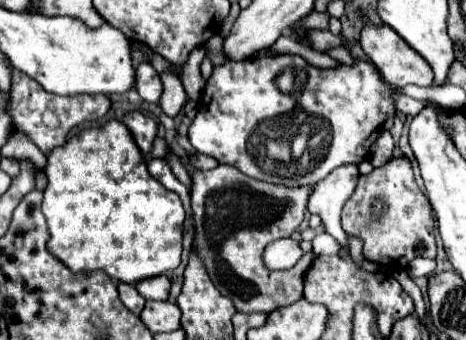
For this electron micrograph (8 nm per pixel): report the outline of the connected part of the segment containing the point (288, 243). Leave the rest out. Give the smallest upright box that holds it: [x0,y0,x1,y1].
[263,238,303,270]

